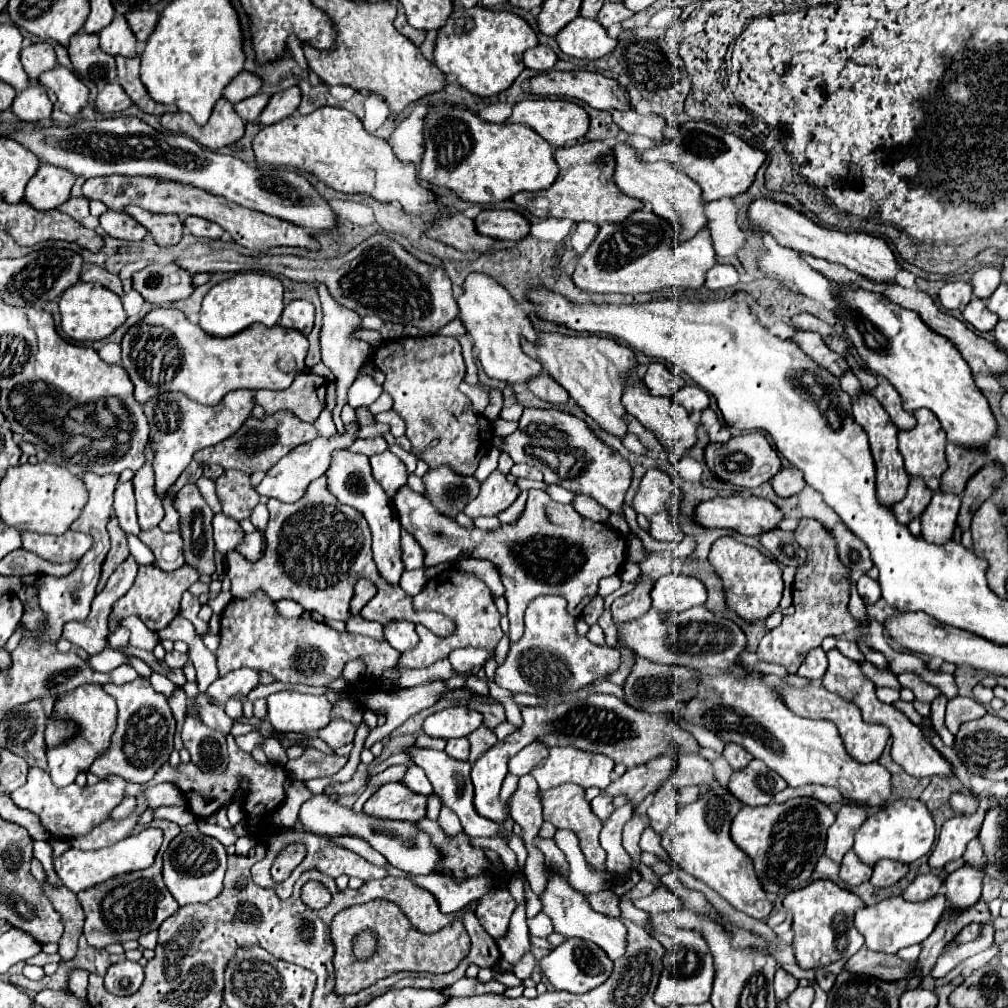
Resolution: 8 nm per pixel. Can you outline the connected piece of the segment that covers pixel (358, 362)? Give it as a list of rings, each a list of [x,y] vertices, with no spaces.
[[[315,283],[315,287],[317,287],[317,293],[321,297],[321,305],[323,305],[323,327],[321,327],[321,335],[319,335],[321,361],[333,371],[333,375],[337,379],[337,407],[333,411],[333,421],[337,425],[337,431],[341,433],[343,431],[343,421],[339,419],[339,413],[341,413],[341,407],[347,403],[347,389],[349,389],[349,385],[355,381],[357,371],[367,361],[369,343],[365,343],[361,339],[355,339],[355,333],[361,329],[359,327],[361,317],[353,309],[347,309],[343,305],[339,305],[333,299],[333,295],[329,293],[329,289],[327,289],[325,283]]]

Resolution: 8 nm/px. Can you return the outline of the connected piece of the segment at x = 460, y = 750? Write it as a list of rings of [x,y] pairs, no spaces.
[[[461,737],[461,739],[449,739],[445,751],[447,751],[453,759],[467,761],[467,759],[469,759],[469,741],[467,741],[465,737]]]

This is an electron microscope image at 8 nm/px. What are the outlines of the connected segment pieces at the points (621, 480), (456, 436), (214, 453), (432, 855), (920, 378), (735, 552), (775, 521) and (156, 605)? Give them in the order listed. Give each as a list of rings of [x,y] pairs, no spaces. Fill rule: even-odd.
[[[523,409],[519,429],[505,439],[505,447],[515,463],[537,467],[547,483],[557,483],[567,491],[591,495],[603,507],[623,513],[625,491],[631,483],[631,467],[613,447],[603,443],[579,417],[559,409]]]
[[[401,337],[397,341],[383,341],[383,345],[377,347],[377,355],[373,357],[375,365],[383,371],[385,383],[383,389],[393,397],[393,409],[405,419],[407,423],[407,437],[411,439],[413,447],[417,451],[423,451],[421,459],[429,463],[429,467],[449,465],[453,471],[461,475],[471,475],[477,471],[477,465],[481,457],[491,447],[493,431],[491,421],[485,417],[479,417],[469,407],[469,399],[459,391],[459,385],[465,377],[465,363],[461,355],[461,345],[453,337]],[[433,439],[439,439],[437,447],[429,447]]]
[[[277,411],[273,415],[265,415],[263,419],[257,417],[249,417],[239,431],[235,431],[231,437],[227,437],[225,441],[213,445],[213,447],[205,447],[201,451],[195,453],[195,461],[199,465],[221,465],[223,469],[237,469],[243,471],[247,475],[263,471],[267,473],[281,457],[285,457],[289,451],[293,451],[297,445],[303,445],[307,441],[313,441],[317,437],[317,431],[311,423],[305,423],[301,419],[297,419],[291,411]]]
[[[313,795],[311,799],[307,799],[301,809],[299,809],[299,815],[297,815],[297,821],[311,833],[317,833],[317,835],[357,835],[361,839],[365,839],[373,849],[377,849],[393,867],[397,869],[403,869],[403,871],[409,871],[409,873],[415,873],[415,875],[429,875],[429,873],[435,873],[435,867],[437,867],[437,859],[441,855],[437,855],[437,849],[433,847],[429,835],[425,835],[423,831],[417,831],[417,827],[413,823],[403,823],[403,821],[389,821],[389,819],[373,819],[365,813],[353,813],[349,807],[343,807],[339,805],[337,801],[329,801],[325,795]]]
[[[833,281],[831,289],[839,303],[835,315],[841,319],[847,337],[857,347],[867,367],[877,375],[885,375],[899,391],[907,411],[917,411],[919,407],[931,409],[941,421],[947,439],[953,443],[969,447],[983,447],[989,443],[997,429],[995,417],[985,395],[973,381],[969,363],[963,359],[955,343],[937,335],[917,313],[897,307],[881,293]]]
[[[719,537],[711,545],[709,563],[723,581],[727,605],[745,621],[753,623],[757,619],[767,619],[779,607],[779,601],[783,597],[781,567],[755,547],[737,543],[733,537]]]
[[[731,495],[731,497],[715,497],[709,501],[703,501],[695,509],[695,521],[705,527],[729,527],[737,529],[741,535],[763,535],[767,531],[773,531],[783,521],[783,513],[777,505],[769,503],[767,499],[749,495]]]
[[[139,565],[135,583],[131,585],[131,589],[113,605],[113,611],[109,615],[109,635],[113,635],[119,627],[119,623],[129,617],[129,615],[137,615],[151,631],[159,631],[163,627],[167,627],[177,615],[179,615],[179,603],[181,603],[181,595],[199,579],[197,571],[193,571],[189,565],[183,565],[175,571],[161,571],[157,565]]]

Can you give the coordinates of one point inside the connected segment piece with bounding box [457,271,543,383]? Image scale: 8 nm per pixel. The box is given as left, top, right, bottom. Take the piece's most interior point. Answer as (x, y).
(492, 317)

